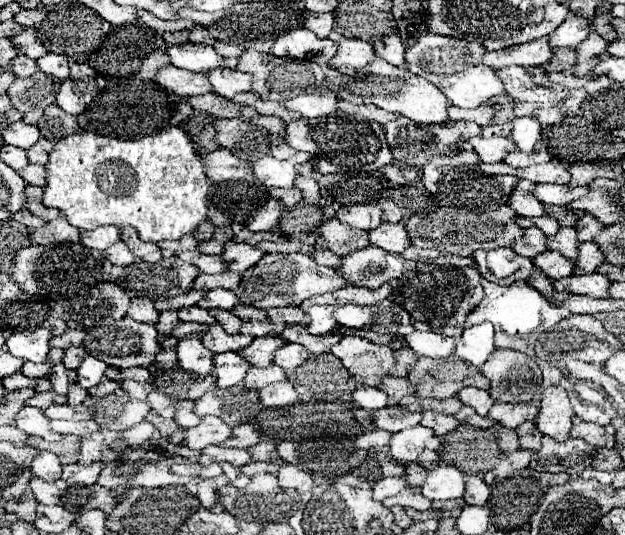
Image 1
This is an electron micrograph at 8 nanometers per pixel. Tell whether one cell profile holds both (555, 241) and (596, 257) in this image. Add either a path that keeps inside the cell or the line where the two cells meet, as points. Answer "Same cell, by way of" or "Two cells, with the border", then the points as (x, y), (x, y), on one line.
Two cells, with the border (574, 262), (579, 258), (578, 246), (581, 243)

